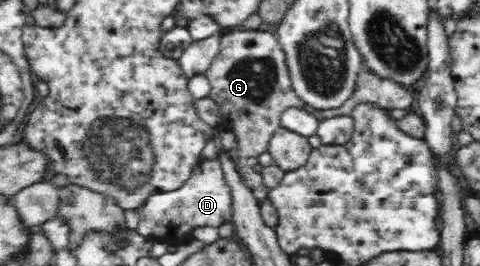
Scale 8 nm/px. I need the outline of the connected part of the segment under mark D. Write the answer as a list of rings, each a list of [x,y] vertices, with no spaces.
[[[213,159],[199,164],[182,188],[149,196],[143,205],[137,208],[137,212],[140,218],[137,231],[142,236],[160,243],[164,238],[170,238],[168,242],[184,240],[195,228],[218,228],[229,222],[232,216],[232,197],[220,161]]]

